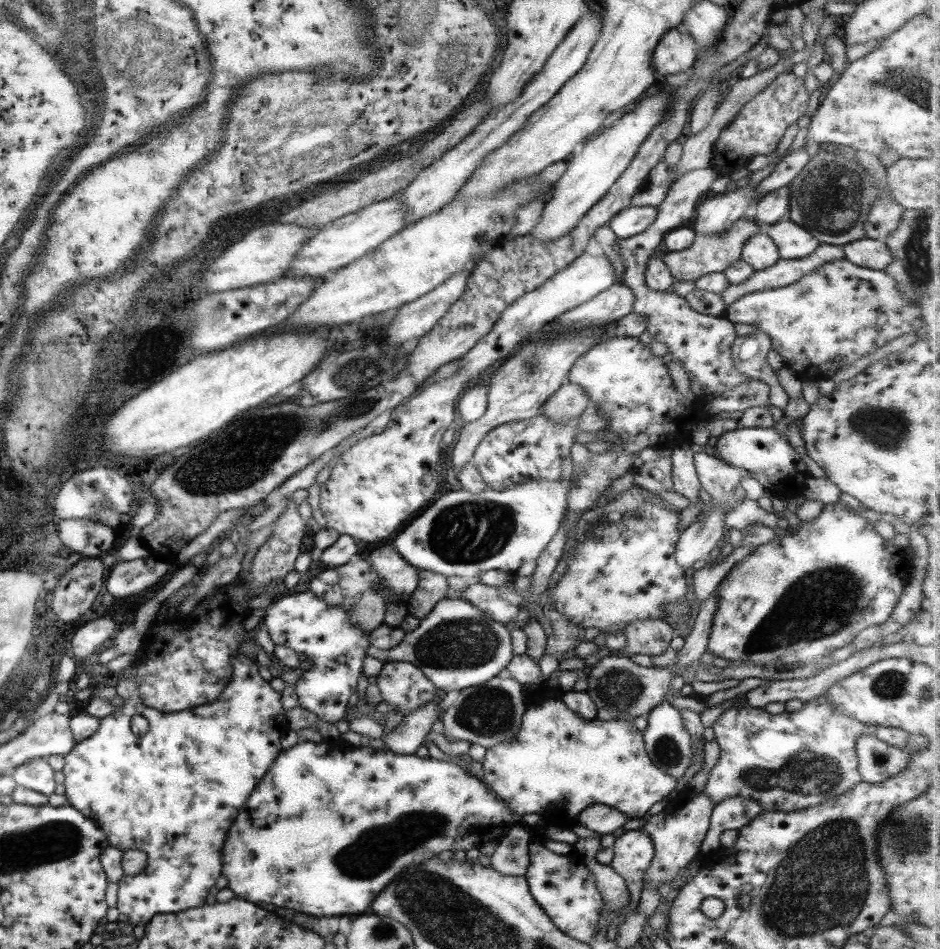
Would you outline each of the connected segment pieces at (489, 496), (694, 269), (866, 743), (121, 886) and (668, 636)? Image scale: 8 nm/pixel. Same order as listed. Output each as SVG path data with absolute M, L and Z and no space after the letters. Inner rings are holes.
M579 445L573 448L571 454L572 469L569 480L525 480L521 484L513 484L511 488L505 489L483 489L481 492L472 493L465 489L447 491L444 495L435 496L435 500L432 500L428 507L418 516L415 517L408 525L407 528L403 528L398 531L393 542L392 547L395 552L416 569L431 570L431 572L437 572L437 574L443 574L443 576L459 576L465 582L478 582L478 574L484 570L509 572L513 578L518 576L529 576L533 572L537 557L541 554L541 551L546 547L549 539L552 538L557 527L560 525L562 514L566 510L566 494L569 488L571 488L571 480L577 478L583 470L587 470L586 458L589 451L585 448L585 445Z
M751 217L748 219L737 219L734 223L729 225L729 228L726 228L721 232L721 234L694 235L693 242L689 248L680 251L668 251L661 260L667 265L667 268L675 281L689 280L694 282L699 276L709 274L710 272L723 273L723 270L727 267L731 267L732 263L740 260L742 246L749 240L749 238L760 232L762 229L763 228L753 221Z
M860 734L854 747L861 782L875 784L887 780L908 761L908 749L889 746L873 735Z
M242 653L232 654L230 659L232 660L232 677L229 684L217 697L217 700L207 704L207 706L195 706L179 712L159 712L154 708L143 706L136 693L136 684L132 680L128 680L128 678L121 677L115 687L117 696L124 700L123 705L115 708L113 713L100 718L99 728L89 738L75 743L71 752L62 756L64 762L61 770L64 776L62 784L65 789L64 796L67 798L69 805L75 808L82 816L97 824L99 830L103 832L103 836L107 838L109 846L120 851L138 850L147 855L148 864L145 864L143 872L137 872L136 875L131 877L124 877L118 882L116 908L123 922L131 926L147 924L147 921L157 914L170 914L171 912L197 908L205 904L205 896L207 896L209 888L213 886L215 878L219 878L219 868L221 868L219 848L221 848L223 838L225 838L225 828L229 828L233 816L237 814L237 808L245 802L245 796L249 796L249 792L255 788L257 780L261 780L261 776L267 772L269 764L273 762L277 753L282 750L279 740L289 728L286 726L286 710L283 710L281 704L279 704L280 692L269 687L268 681L257 674L257 664ZM134 714L139 714L148 721L148 731L144 734L136 735L129 730L129 720Z
M646 618L641 621L633 621L623 627L625 646L617 651L617 654L647 654L647 656L659 656L667 650L670 640L674 637L672 627L664 620L651 620Z

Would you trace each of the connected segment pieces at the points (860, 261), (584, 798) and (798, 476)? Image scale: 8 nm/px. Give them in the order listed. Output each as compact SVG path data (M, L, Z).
M865 236L862 239L839 245L839 248L843 251L845 260L860 267L879 269L880 271L884 270L891 258L883 240L870 239Z
M551 697L543 702L528 700L516 735L511 740L486 748L480 763L482 783L516 816L531 812L535 815L539 810L557 806L557 810L567 812L567 816L577 817L587 806L603 804L619 811L627 819L639 819L653 804L667 797L676 783L676 779L660 771L649 760L642 733L635 729L633 723L596 717L587 720L569 710L561 699Z
M743 427L718 436L714 450L717 458L725 463L749 473L750 479L755 479L764 490L778 493L798 495L810 474L805 464L799 460L795 450L787 439L781 436L773 427Z

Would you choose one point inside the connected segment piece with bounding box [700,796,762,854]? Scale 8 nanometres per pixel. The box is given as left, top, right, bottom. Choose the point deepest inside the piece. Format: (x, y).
(731, 813)

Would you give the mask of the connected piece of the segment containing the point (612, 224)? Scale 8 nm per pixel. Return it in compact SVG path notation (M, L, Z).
M630 205L620 210L609 221L609 228L617 239L626 239L645 230L657 216L657 207L637 207Z

